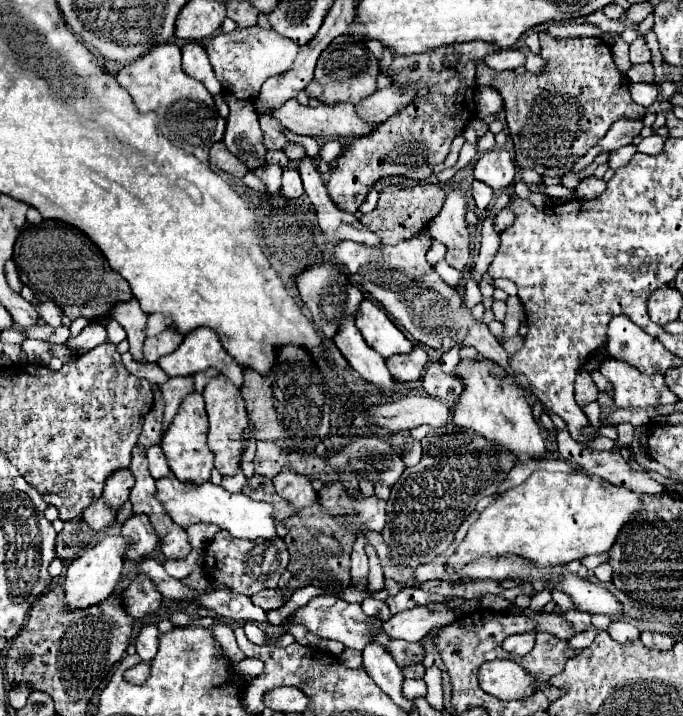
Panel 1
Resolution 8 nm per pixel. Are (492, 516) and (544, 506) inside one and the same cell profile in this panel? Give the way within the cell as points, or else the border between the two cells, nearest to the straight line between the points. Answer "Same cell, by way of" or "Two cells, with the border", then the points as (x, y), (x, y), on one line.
Same cell, by way of (517, 514)

